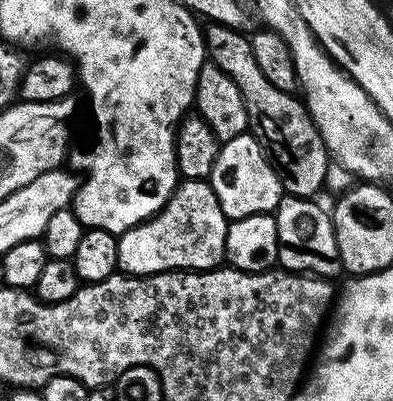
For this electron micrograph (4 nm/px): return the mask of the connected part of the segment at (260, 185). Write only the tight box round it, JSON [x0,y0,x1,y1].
[207,130,283,220]

